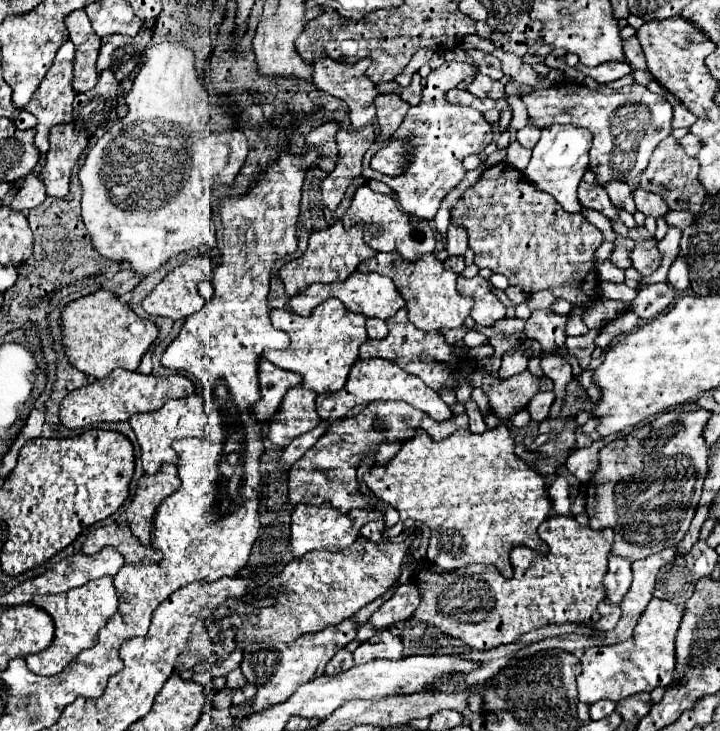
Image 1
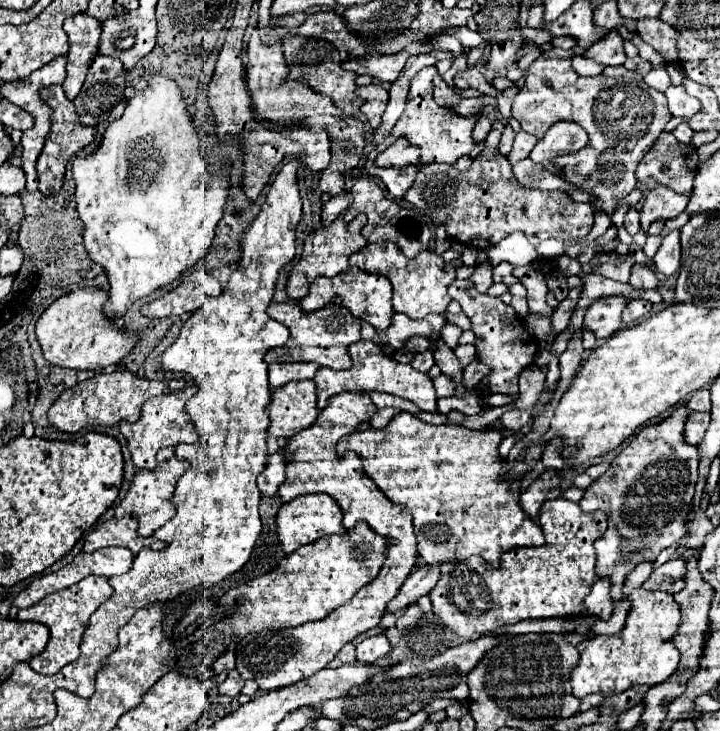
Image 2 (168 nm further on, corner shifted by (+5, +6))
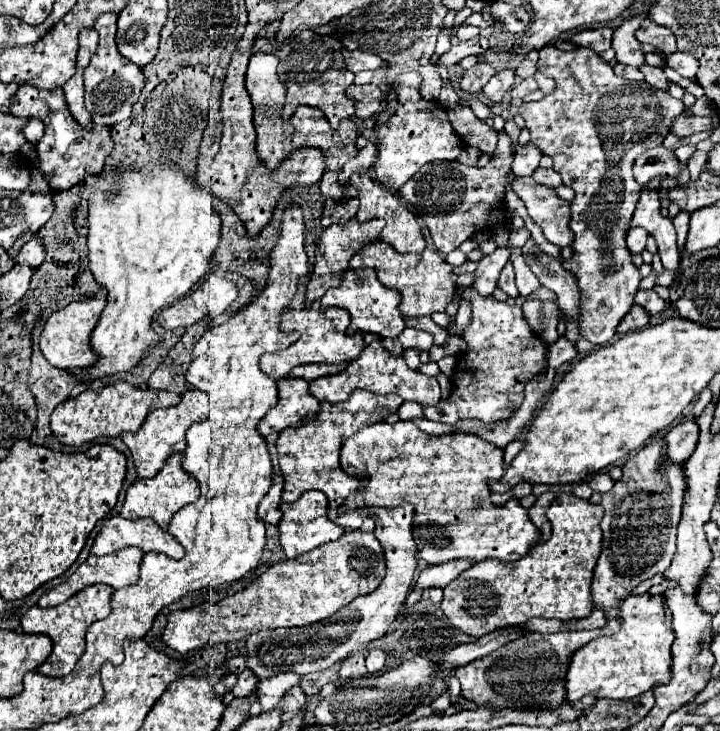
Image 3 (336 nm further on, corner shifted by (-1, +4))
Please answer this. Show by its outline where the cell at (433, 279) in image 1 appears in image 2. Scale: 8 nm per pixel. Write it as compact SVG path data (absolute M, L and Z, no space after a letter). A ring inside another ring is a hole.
M377 241L351 255L349 263L363 271L385 275L393 285L393 309L411 319L423 319L429 313L445 313L447 305L453 301L447 287L455 281L455 271L447 271L443 257L435 251L423 251L415 259L407 259L393 241Z

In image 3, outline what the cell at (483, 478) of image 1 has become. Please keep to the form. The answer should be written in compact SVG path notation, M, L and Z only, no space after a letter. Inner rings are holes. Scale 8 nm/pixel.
M397 421L395 425L389 425L389 423L375 423L375 425L369 425L369 427L363 427L361 431L357 431L353 437L345 439L343 441L343 449L341 449L341 467L347 475L353 475L357 479L369 479L373 475L385 475L385 497L387 499L387 505L395 507L399 505L401 501L409 501L413 507L415 507L415 517L413 517L413 539L417 543L417 559L423 559L427 561L429 565L433 563L441 563L441 561L451 561L451 559L471 559L471 561L485 561L485 559L499 559L503 563L509 563L509 561L515 561L519 557L523 557L531 547L533 543L539 539L539 531L537 527L531 523L529 515L527 515L527 509L521 507L521 503L517 499L511 499L507 501L507 505L503 507L495 507L491 501L489 501L489 487L487 487L487 481L485 477L491 477L491 479L497 479L505 473L503 469L503 449L499 449L497 445L473 435L473 433L445 433L445 435L427 435L423 431L419 431L415 427L413 421Z

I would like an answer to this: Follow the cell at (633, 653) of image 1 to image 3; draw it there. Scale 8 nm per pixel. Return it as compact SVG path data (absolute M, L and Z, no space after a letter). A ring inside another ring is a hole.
M627 595L619 603L621 631L609 637L597 637L573 653L565 673L567 701L573 703L583 695L605 699L631 699L657 683L671 679L671 645L675 635L665 627L663 595Z

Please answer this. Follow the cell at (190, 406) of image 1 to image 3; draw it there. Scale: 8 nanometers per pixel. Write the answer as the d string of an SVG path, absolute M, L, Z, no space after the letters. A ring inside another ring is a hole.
M189 389L189 391L185 391L185 393L181 395L181 401L179 401L175 407L151 411L139 431L121 435L123 443L129 447L129 451L131 451L131 455L133 455L133 463L135 463L135 469L137 469L137 477L143 477L143 479L155 477L155 475L163 469L165 459L167 459L169 455L179 453L179 451L185 451L185 433L187 433L187 429L189 429L193 423L203 421L203 419L207 417L207 405L209 405L209 397L207 397L203 391L199 391L199 389Z

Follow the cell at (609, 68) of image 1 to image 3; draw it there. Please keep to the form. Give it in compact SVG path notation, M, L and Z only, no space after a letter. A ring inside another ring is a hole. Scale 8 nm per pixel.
M635 15L627 19L615 33L613 33L613 43L611 47L617 53L617 61L633 67L645 65L645 51L641 49L641 43L635 39L635 31L639 29L641 21L645 15Z

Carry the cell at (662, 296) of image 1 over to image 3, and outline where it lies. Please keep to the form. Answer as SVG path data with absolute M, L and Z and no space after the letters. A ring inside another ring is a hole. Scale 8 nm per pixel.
M631 307L631 311L623 317L623 323L619 323L619 333L631 333L647 327L649 315L641 307Z

